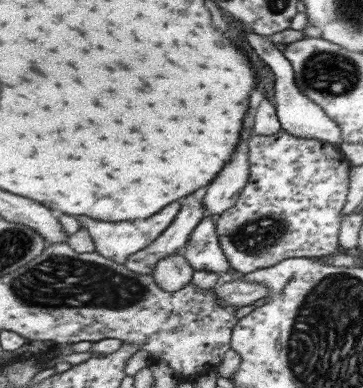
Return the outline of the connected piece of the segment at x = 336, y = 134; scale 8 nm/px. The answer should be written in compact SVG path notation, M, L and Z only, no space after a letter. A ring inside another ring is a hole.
M250 32L248 35L252 47L260 53L260 57L270 65L270 71L274 75L274 99L272 104L275 107L275 114L280 124L280 130L293 134L294 137L310 138L326 143L342 143L339 127L316 105L310 101L296 87L293 78L293 69L290 62L283 56L281 47L274 45L266 35L258 35Z

